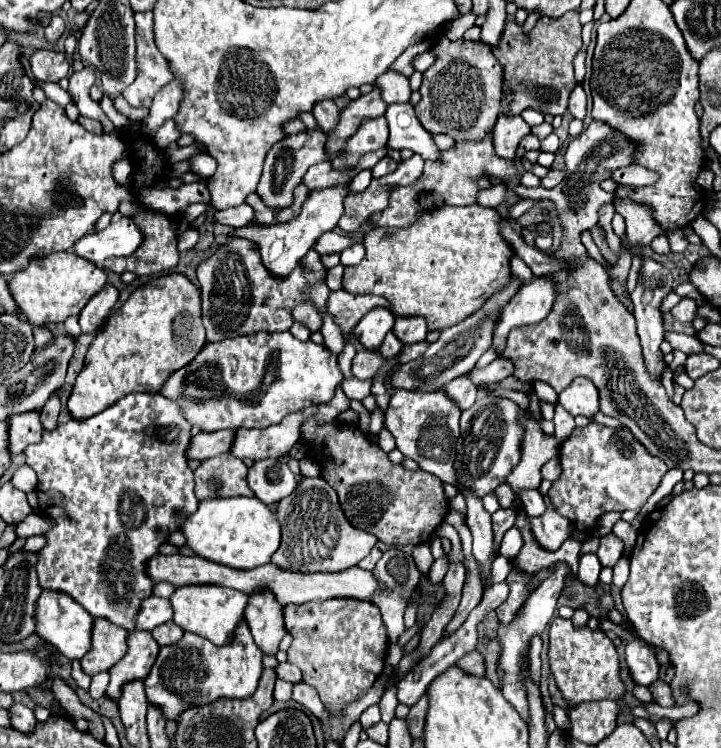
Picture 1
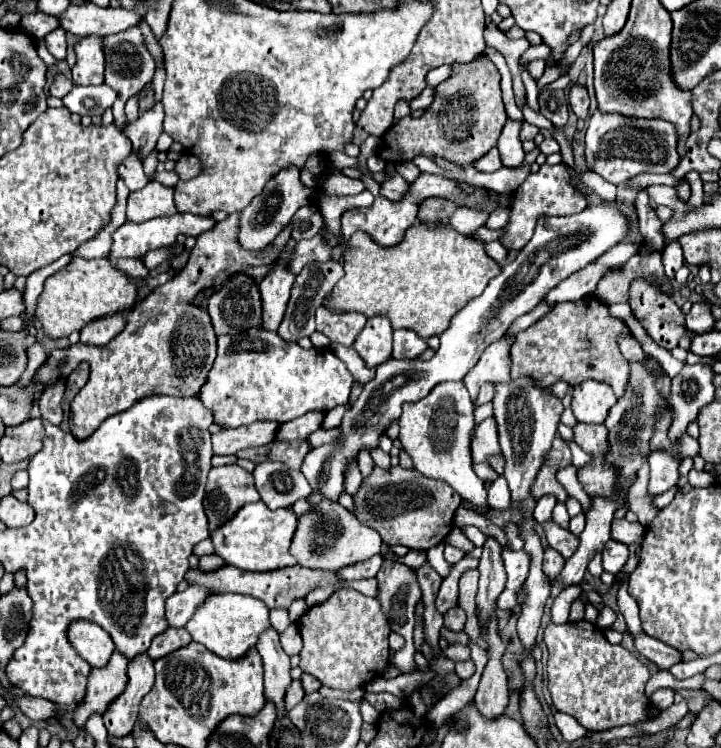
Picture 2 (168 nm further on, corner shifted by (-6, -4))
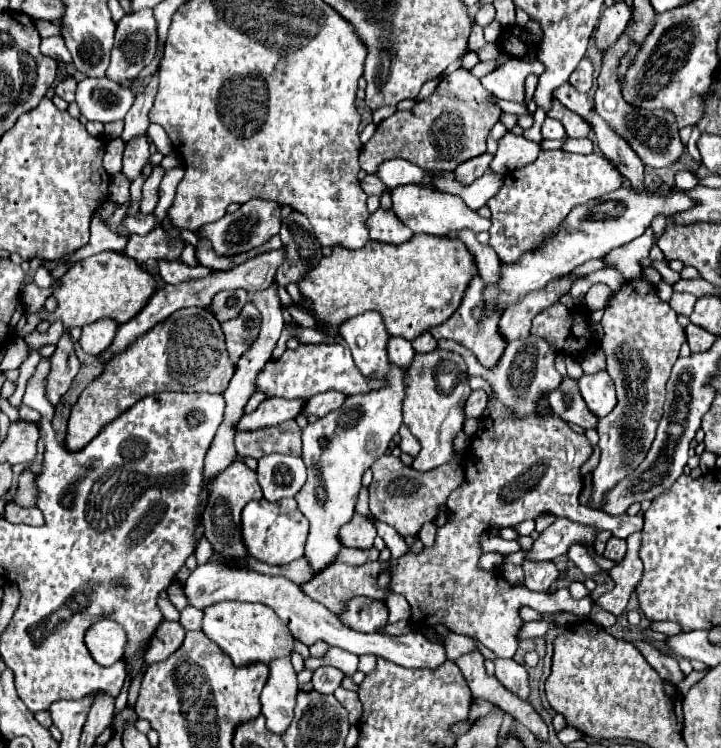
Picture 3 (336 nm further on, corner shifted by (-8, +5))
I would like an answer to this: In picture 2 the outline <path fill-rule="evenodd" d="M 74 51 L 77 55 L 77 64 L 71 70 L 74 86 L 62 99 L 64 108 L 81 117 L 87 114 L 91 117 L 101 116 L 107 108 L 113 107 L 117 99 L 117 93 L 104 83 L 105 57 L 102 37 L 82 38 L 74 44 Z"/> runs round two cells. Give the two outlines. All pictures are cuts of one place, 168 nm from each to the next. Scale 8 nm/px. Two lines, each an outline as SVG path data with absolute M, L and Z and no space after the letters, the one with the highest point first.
M102 37L82 38L74 44L74 51L77 55L77 64L71 70L74 85L103 84L105 57Z
M107 84L78 86L74 85L72 90L62 99L64 108L79 116L89 115L91 117L101 116L107 108L113 107L117 99L117 93Z

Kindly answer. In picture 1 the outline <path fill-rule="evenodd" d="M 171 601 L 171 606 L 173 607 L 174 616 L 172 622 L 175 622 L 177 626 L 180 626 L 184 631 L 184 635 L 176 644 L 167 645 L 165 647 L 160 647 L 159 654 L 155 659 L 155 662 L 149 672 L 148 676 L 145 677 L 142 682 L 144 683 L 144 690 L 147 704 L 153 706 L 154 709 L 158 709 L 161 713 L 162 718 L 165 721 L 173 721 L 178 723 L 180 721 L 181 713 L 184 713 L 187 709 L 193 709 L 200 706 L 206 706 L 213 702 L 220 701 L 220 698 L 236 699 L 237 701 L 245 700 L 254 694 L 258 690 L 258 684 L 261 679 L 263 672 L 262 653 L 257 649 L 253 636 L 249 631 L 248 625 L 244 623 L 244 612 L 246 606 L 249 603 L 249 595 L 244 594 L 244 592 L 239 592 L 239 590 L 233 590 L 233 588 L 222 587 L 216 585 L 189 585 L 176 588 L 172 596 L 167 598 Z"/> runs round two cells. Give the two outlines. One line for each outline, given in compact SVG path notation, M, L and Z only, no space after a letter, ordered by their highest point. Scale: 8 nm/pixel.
M216 585L183 586L176 588L172 596L167 599L171 601L171 606L173 607L174 616L172 622L175 622L177 626L180 626L184 632L197 634L197 636L205 638L214 646L229 645L234 639L238 625L240 625L241 621L244 621L244 612L249 603L249 595L244 594L244 592Z
M244 621L238 625L229 645L214 646L197 634L184 632L176 644L160 647L151 671L142 680L147 704L158 709L165 721L178 723L187 709L206 706L220 698L245 700L258 690L264 669L261 657Z

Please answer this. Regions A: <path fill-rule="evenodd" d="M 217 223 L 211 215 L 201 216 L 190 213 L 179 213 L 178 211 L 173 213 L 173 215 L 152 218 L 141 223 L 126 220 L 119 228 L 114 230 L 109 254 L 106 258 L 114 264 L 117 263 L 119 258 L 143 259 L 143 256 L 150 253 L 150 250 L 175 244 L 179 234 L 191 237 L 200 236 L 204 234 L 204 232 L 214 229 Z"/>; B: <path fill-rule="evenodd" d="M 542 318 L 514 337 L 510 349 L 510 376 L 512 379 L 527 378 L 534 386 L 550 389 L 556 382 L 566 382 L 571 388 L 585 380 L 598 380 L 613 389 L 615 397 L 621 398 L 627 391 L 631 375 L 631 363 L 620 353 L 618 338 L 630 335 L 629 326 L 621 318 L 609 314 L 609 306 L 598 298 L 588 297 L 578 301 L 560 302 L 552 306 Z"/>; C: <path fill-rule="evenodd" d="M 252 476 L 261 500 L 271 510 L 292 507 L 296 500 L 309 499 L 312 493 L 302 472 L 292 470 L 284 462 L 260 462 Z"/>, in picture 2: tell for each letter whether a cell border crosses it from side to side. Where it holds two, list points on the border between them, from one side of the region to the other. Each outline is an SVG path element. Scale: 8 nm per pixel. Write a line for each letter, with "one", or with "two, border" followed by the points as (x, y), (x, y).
A: one
B: one
C: one

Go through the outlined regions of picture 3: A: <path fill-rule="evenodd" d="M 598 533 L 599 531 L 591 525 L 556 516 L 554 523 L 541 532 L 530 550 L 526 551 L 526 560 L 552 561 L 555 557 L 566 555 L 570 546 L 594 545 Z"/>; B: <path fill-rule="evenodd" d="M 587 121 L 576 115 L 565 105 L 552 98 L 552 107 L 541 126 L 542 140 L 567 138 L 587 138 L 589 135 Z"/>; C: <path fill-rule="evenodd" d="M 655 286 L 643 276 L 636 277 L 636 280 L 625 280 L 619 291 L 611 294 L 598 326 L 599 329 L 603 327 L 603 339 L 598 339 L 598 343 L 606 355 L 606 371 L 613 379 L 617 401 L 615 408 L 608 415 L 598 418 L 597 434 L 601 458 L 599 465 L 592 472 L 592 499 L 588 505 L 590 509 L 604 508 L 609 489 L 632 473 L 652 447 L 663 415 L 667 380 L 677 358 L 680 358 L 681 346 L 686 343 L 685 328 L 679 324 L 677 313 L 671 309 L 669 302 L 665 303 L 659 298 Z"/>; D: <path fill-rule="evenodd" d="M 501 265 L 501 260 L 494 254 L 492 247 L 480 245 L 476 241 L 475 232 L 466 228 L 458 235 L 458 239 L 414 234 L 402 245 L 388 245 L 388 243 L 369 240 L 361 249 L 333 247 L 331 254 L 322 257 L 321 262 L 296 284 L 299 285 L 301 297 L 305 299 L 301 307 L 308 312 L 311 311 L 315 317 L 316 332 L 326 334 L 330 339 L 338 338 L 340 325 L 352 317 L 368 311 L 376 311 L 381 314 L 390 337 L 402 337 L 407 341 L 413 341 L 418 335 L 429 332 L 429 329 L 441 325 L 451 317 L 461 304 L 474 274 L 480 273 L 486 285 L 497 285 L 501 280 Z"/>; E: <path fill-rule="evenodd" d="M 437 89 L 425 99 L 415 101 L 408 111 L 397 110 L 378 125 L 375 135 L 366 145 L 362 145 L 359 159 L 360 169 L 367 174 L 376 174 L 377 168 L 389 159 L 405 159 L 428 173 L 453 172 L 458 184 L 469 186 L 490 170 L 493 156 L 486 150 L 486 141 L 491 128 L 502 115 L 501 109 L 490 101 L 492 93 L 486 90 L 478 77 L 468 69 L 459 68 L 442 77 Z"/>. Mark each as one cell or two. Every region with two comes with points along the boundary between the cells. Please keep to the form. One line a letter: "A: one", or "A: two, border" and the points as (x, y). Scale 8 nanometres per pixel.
A: one
B: two, border (547, 115), (555, 118), (562, 125), (566, 135)
C: one
D: two, border (458, 238), (473, 257), (475, 268), (478, 272)
E: two, border (485, 152), (464, 160), (451, 171)

